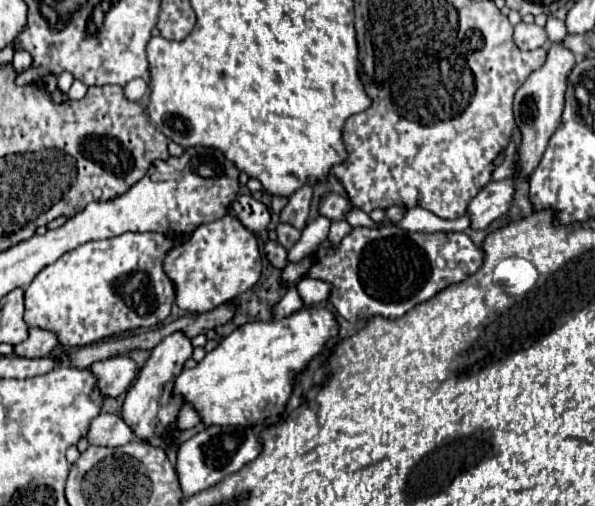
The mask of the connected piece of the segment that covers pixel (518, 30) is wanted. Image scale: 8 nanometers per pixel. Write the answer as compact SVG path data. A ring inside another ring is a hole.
M520 22L514 28L514 42L522 50L534 50L534 48L548 46L548 36L546 36L546 30L542 26Z

